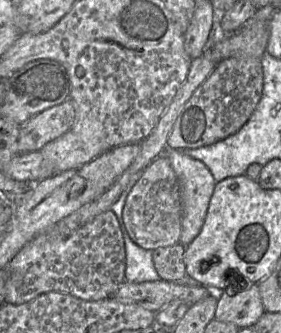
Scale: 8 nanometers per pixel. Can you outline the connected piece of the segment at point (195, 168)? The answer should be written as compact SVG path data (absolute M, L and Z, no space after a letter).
M179 149L164 151L180 185L182 221L179 243L187 246L200 233L215 187L215 180L207 166Z

